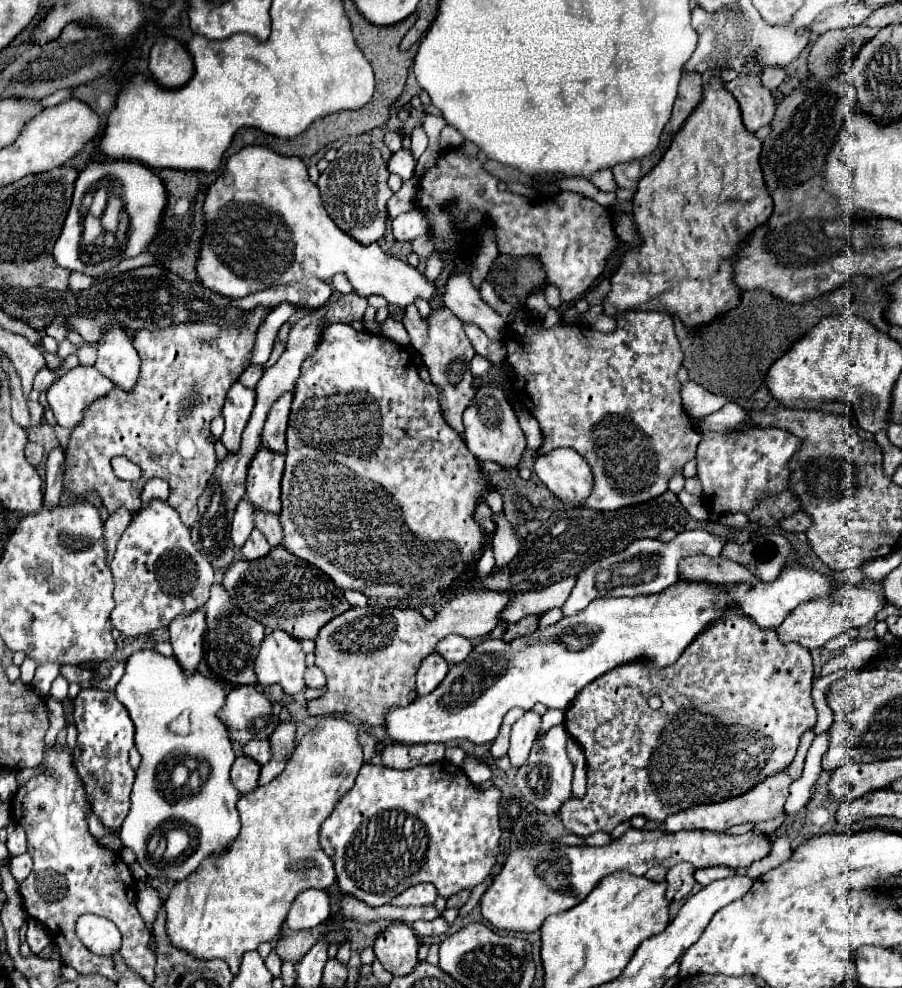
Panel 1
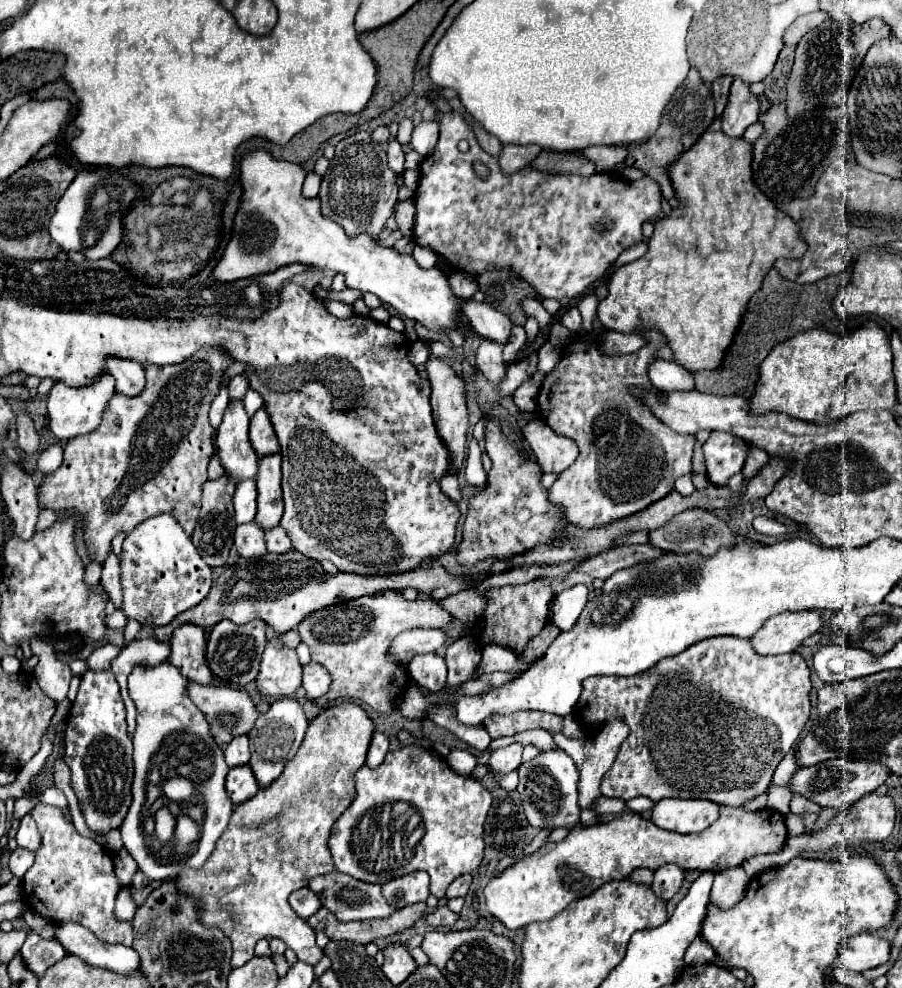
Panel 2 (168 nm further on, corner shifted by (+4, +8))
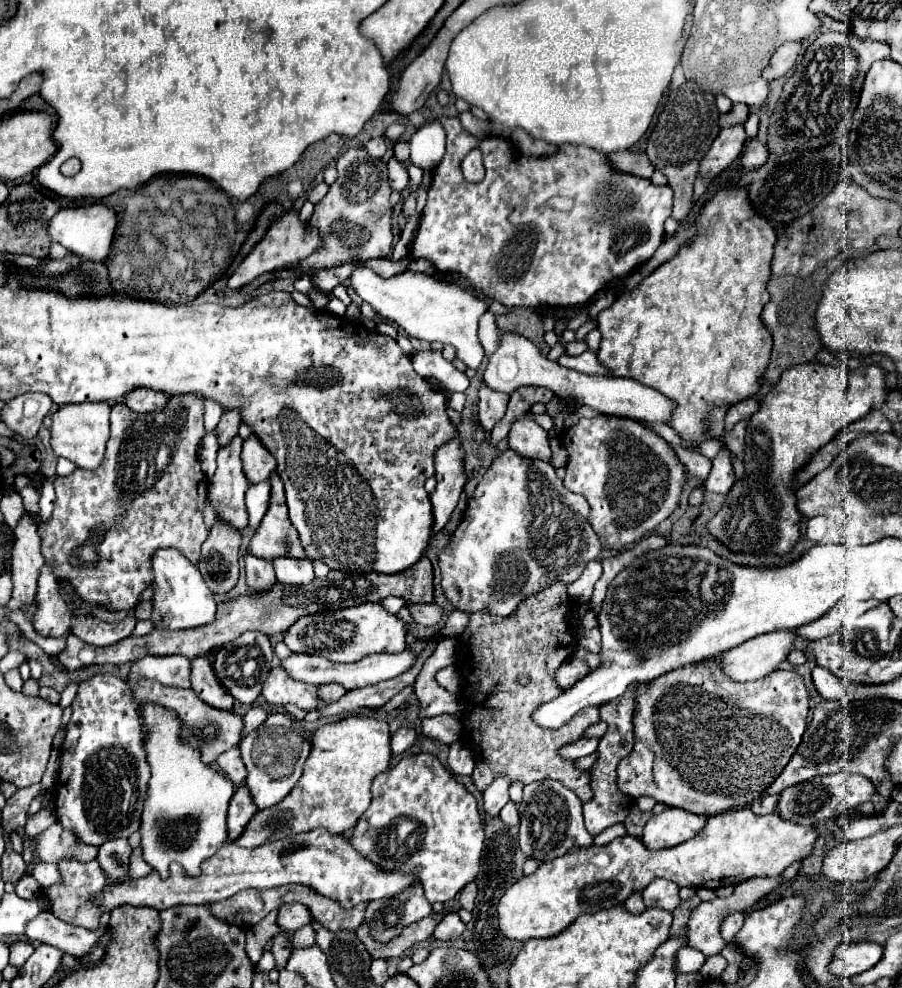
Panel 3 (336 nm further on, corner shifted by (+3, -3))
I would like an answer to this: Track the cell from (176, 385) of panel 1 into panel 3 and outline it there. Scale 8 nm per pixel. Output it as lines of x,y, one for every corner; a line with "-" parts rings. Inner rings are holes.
172,395
162,411
134,413
116,403
110,413
110,439
106,455
96,469
76,469
68,477
56,477
54,513
48,523
38,523
42,555
56,563
56,579
68,579
78,595
108,611
134,609
138,595
150,583
150,555
160,547
176,547
192,563
198,563
200,547
208,539
202,503
208,479
200,469
198,449
206,433
204,399
198,395

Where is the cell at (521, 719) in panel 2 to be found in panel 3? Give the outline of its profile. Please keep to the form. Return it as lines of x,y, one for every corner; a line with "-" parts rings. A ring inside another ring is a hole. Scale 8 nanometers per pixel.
554,581
546,591
526,597
508,617
492,615
490,611
476,611
470,615
470,623
460,637
460,673
464,675
462,697
466,701
468,695
470,701
462,719
462,741
474,753
476,769
472,779
480,791
484,791
498,773
506,773
512,781
522,783
558,779
584,803
592,799
588,771
578,771
572,761
560,759
558,749
578,741
590,725
600,721
598,707
586,707
560,729
542,729
530,719
530,713
540,703
554,699
562,691
552,675
570,659
576,647
576,637
570,629
574,605
574,599
566,593
566,585
-
522,675
530,679
528,685
518,683

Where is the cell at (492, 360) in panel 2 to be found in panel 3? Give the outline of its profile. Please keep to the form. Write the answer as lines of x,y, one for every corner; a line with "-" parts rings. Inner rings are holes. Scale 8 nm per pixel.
482,383
478,389
478,397
480,397
480,403
478,403
480,425
490,431
506,413
508,395
500,393
500,391
490,391
490,387
486,387
486,383

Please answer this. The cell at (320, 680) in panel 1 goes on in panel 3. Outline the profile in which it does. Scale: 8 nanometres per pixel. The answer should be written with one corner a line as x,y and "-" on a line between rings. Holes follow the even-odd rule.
328,683
328,685
318,687
318,697
320,697
324,703
334,703
334,701
338,701
344,693
346,693
346,689
344,689
342,685
336,685
336,683

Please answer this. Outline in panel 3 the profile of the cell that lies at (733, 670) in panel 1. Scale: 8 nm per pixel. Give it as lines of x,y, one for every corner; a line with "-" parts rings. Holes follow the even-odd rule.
704,659
702,663
692,663
686,667
678,667
666,675
660,675
658,679
650,681
650,683
640,683
636,687
636,707
634,707
634,749
628,757
624,757
618,765
618,791
622,791
624,795
630,797
654,797
658,803
664,803
668,807
680,807
686,809
690,813
698,813
698,815
718,815
730,809
740,809
746,807
748,803
756,801
766,787
770,787
770,783
774,783
774,779
778,779
778,775
782,773
782,769
788,765
788,761
792,759
802,733
806,731
806,717
808,717
808,689
802,681
802,677
796,671
772,671
768,677
750,681
750,683
734,683
730,679
726,679
726,675
722,675
722,667
714,667
714,663
710,663
710,659

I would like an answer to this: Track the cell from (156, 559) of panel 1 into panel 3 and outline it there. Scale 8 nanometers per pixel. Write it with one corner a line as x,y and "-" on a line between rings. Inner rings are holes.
174,547
154,551
150,563
152,563
150,587
154,591
150,621
154,623
154,629
190,629
190,627
198,627
214,621
214,613
216,613
214,595
206,587
194,563
190,563

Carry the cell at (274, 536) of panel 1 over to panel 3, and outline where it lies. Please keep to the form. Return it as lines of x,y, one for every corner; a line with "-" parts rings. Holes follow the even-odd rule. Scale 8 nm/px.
272,559
272,565
276,569
278,581
282,583
304,585
314,579
312,561
308,559

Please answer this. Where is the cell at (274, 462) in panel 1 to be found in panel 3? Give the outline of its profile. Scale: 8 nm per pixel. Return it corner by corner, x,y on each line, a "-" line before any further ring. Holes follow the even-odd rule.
276,471
270,475
270,485
272,489
270,489
268,511
262,523
258,525
254,539
250,541
250,553
264,559
274,559
282,555
302,557
304,549
300,545
298,533
290,525
282,479
278,479

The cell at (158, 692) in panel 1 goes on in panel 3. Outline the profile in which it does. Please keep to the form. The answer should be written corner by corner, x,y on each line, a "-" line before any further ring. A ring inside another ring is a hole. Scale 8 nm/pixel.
144,703
140,711
144,721
144,751
152,773
142,811
142,823
138,829
142,857
154,871
162,875
162,879
168,877
170,863
180,863
188,875
198,875
200,865
228,841
226,811
234,795
234,785
222,771
202,763
200,749
192,747
182,737
184,723
178,719
178,715
174,715
174,711
154,703
-
184,817
198,821
198,831
188,847
170,847
166,843
170,823
176,823

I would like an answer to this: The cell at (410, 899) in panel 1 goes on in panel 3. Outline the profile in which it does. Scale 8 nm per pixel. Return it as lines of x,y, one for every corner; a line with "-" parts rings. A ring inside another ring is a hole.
422,887
414,891
402,891
390,899
376,899
366,909
366,923
376,941
386,943
394,939
406,925
416,923
432,913
432,905
424,897

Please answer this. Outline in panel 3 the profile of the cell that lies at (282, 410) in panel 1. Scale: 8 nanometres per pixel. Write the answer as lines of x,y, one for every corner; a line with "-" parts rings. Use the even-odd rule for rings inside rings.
250,435
244,441
242,463
244,463
244,473
250,479
250,483
266,481
268,475
276,469
274,455
270,455
268,451
264,451
264,447
262,447
262,443
258,443
256,435

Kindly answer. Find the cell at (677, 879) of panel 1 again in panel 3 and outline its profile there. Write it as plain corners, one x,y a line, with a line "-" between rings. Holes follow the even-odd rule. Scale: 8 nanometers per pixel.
654,879
654,883
644,889
644,903
646,907
662,907
666,911
674,911
680,905
678,891
680,887
676,883
670,883
666,879

